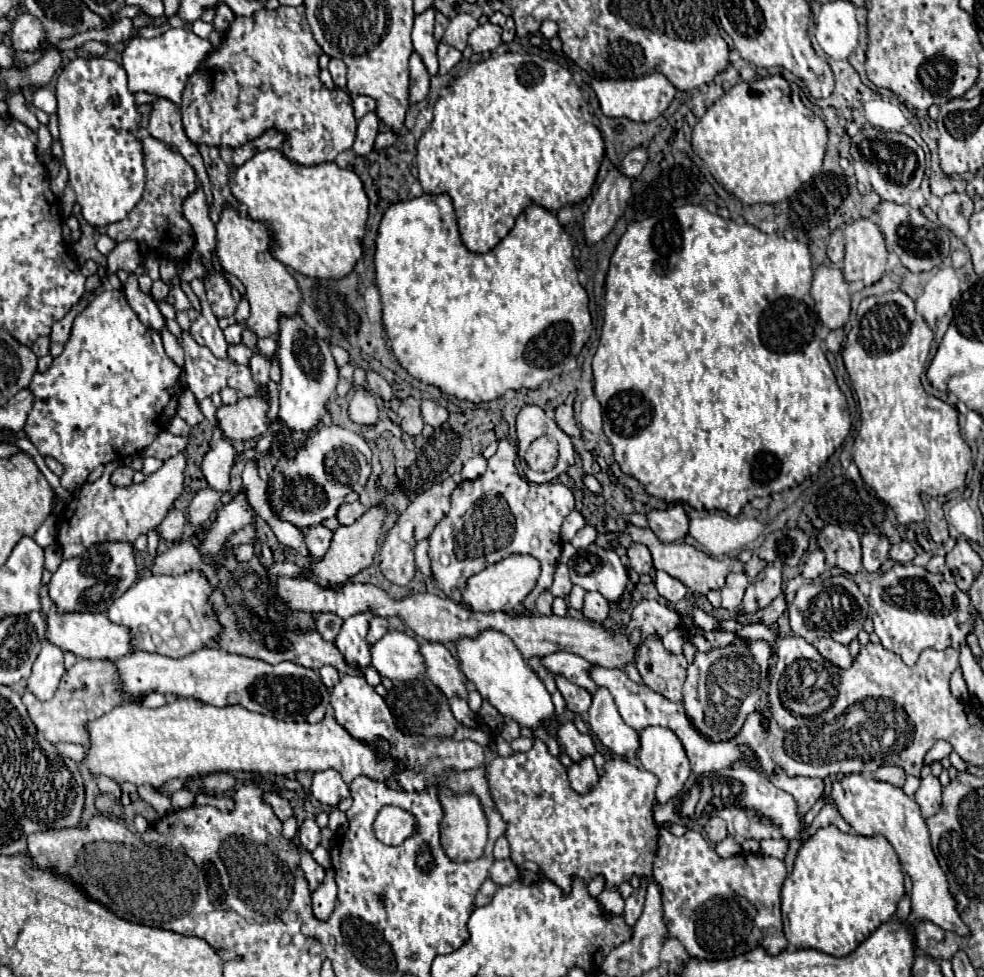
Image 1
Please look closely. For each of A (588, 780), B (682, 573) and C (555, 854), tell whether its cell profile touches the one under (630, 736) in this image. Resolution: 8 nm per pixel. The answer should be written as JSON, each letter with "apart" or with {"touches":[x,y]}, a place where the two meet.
{"A":"apart","B":"apart","C":{"touches":[624,757]}}

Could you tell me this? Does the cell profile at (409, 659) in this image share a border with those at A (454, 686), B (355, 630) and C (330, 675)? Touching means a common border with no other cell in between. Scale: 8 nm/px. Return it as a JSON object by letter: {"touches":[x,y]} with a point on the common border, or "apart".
{"A":{"touches":[422,658]},"B":{"touches":[370,654]},"C":"apart"}

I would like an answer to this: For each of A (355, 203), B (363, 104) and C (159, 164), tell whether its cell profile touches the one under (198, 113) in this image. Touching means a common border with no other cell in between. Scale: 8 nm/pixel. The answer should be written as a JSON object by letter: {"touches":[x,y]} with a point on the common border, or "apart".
{"A":{"touches":[302,164]},"B":{"touches":[353,110]},"C":"apart"}

